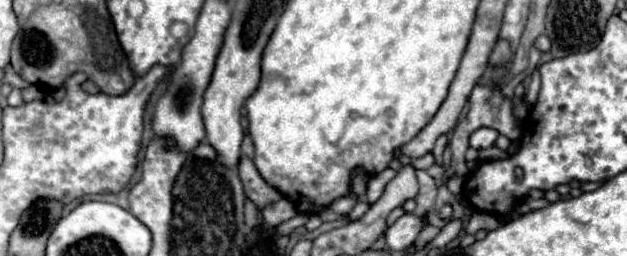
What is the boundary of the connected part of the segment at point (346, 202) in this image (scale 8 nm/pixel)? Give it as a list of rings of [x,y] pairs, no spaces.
[[[343,196],[343,198],[339,198],[339,200],[335,200],[335,202],[331,204],[331,210],[333,210],[335,214],[339,214],[339,216],[345,216],[345,214],[349,214],[349,210],[353,208],[355,202],[357,202],[357,200],[351,198],[351,196]]]

